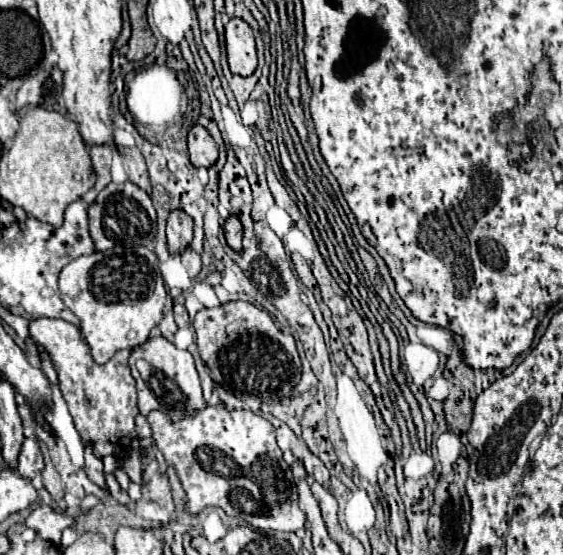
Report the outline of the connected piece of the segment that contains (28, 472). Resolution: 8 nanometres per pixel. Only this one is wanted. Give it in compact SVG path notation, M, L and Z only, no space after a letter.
M26 438L22 442L22 450L18 456L18 472L22 472L22 476L26 478L32 478L42 468L44 468L44 460L36 438Z

